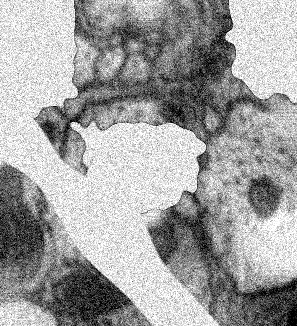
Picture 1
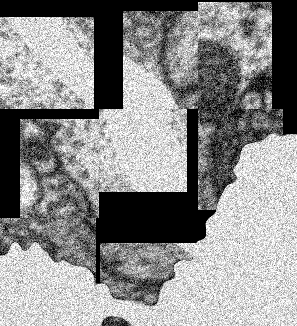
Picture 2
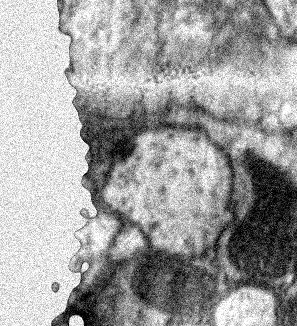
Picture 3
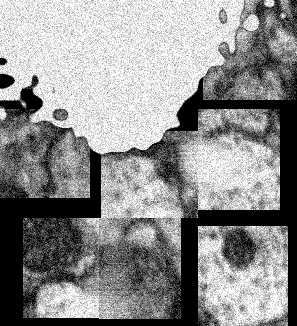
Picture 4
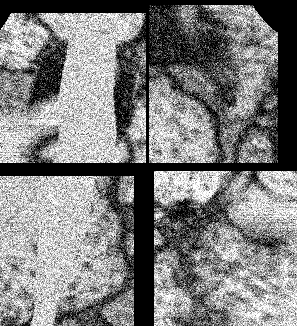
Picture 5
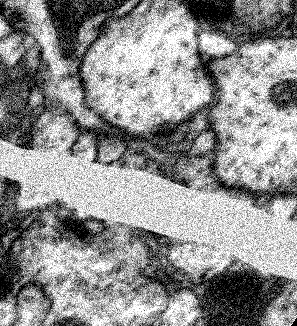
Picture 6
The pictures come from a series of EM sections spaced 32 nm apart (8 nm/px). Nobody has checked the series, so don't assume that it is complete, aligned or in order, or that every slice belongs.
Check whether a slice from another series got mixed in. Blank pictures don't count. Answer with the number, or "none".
2

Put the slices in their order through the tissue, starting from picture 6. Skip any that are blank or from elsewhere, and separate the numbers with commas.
6, 1, 3, 5, 4

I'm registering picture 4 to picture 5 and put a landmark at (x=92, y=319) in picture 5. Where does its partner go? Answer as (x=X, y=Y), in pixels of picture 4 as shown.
(x=274, y=134)

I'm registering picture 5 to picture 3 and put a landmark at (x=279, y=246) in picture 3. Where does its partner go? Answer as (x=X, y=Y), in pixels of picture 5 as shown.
(x=168, y=21)

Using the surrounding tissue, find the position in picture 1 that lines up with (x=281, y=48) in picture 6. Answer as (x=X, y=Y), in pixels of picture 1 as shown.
(x=228, y=253)

